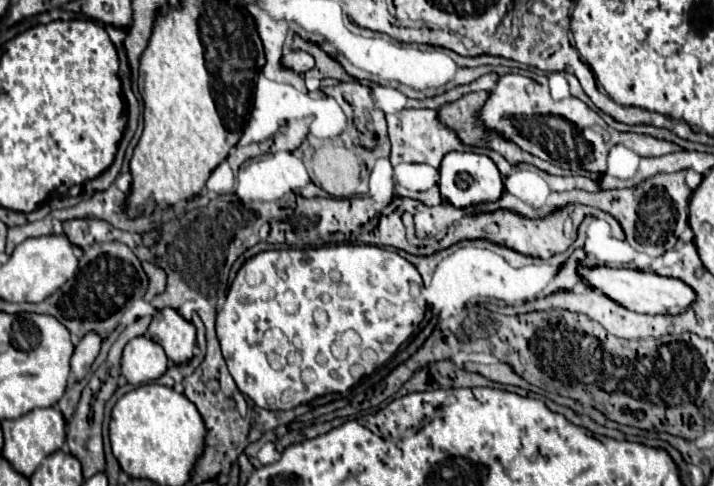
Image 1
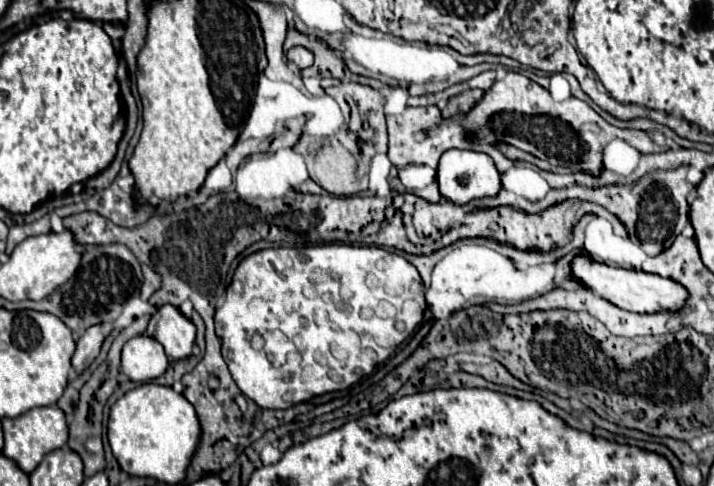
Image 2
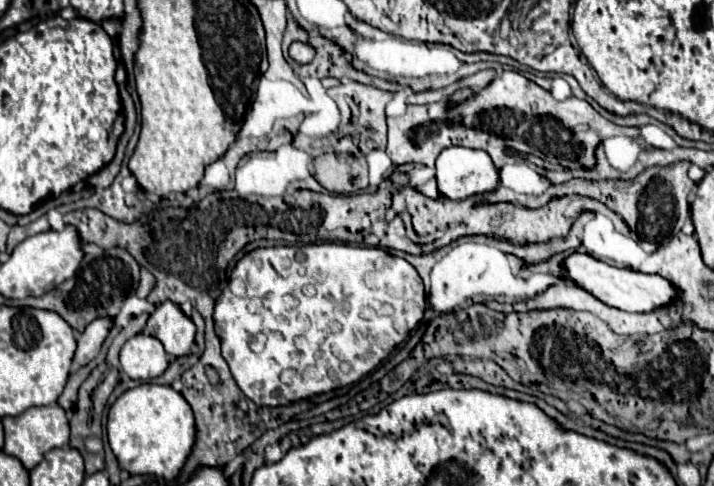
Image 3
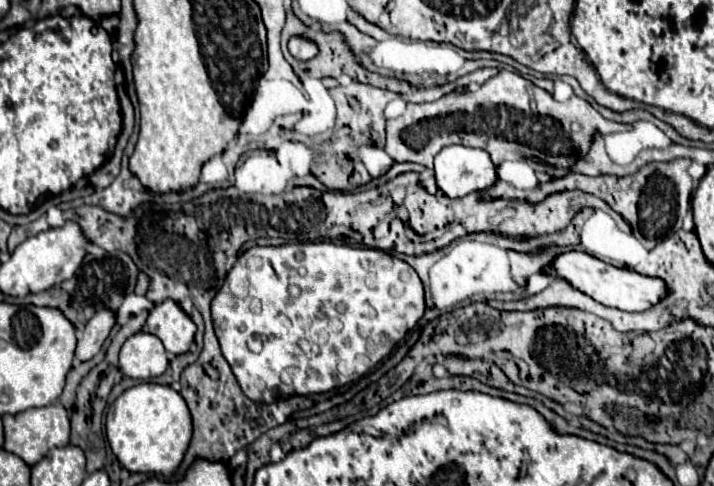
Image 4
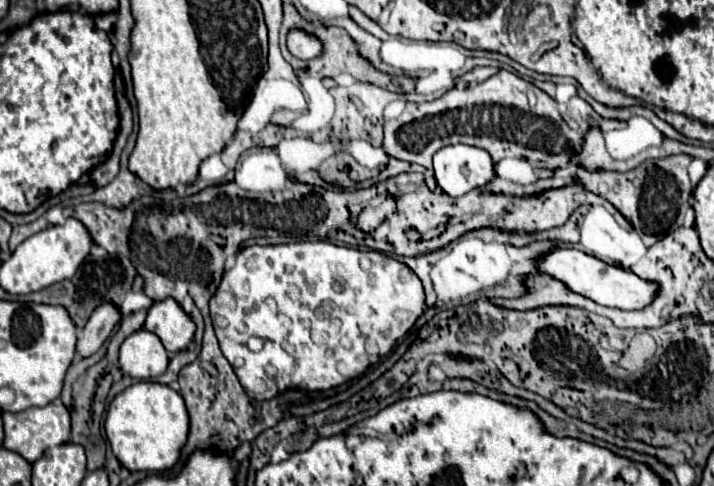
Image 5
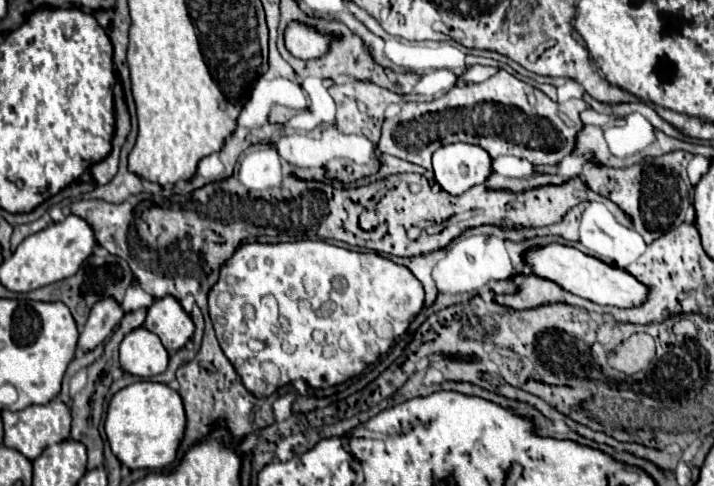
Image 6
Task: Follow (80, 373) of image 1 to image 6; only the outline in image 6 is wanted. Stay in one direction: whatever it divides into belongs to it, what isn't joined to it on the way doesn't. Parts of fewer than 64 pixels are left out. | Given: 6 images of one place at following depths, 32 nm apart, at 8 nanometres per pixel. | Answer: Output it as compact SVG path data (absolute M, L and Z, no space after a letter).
M106 296L106 300L98 300L98 304L94 304L94 308L90 310L90 316L80 334L78 346L84 352L96 348L112 334L114 326L122 320L122 316L124 316L124 310L118 304L118 300L114 300L114 296Z

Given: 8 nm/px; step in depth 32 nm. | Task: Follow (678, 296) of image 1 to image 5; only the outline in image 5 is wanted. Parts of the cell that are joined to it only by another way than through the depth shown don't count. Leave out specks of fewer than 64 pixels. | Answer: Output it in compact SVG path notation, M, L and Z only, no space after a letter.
M554 246L544 256L536 258L536 262L538 262L540 274L560 280L568 290L572 290L580 296L586 296L602 306L614 306L614 308L622 308L622 310L638 310L638 308L648 306L656 294L656 284L638 278L630 270L610 266L610 264L606 264L590 254L584 254L580 250L574 250L574 248Z

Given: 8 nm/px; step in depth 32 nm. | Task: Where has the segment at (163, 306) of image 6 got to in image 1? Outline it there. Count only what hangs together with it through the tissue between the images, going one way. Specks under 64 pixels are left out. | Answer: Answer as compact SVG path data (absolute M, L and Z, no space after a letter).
M174 308L158 310L150 322L146 336L158 342L172 362L180 364L192 358L196 344L196 328Z

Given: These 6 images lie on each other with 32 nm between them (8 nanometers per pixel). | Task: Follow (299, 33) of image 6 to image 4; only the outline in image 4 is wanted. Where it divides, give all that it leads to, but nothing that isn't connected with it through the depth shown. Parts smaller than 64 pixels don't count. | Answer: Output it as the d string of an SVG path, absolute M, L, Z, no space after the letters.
M292 36L288 42L288 50L298 60L310 60L318 54L318 44L314 44L314 40L306 40L302 36Z

